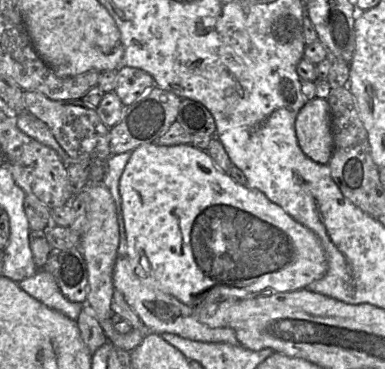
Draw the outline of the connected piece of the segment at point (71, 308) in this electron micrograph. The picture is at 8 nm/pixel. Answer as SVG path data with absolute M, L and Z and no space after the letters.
M38 270L35 275L20 281L18 285L31 297L74 321L83 309L84 304L71 302L63 296L54 275L48 270Z

